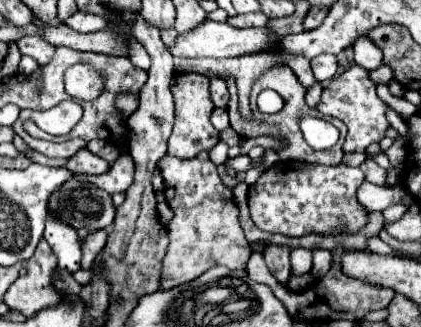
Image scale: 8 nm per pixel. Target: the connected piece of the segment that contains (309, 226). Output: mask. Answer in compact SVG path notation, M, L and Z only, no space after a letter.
M280 161L266 169L260 179L250 187L248 191L248 207L250 217L256 223L258 229L266 233L282 233L288 237L302 237L308 233L328 233L338 225L344 225L346 231L358 231L366 225L368 213L356 199L356 189L364 181L364 175L358 167L348 165L336 165L336 167L320 167L320 165L308 165L308 163L292 163L292 161Z

